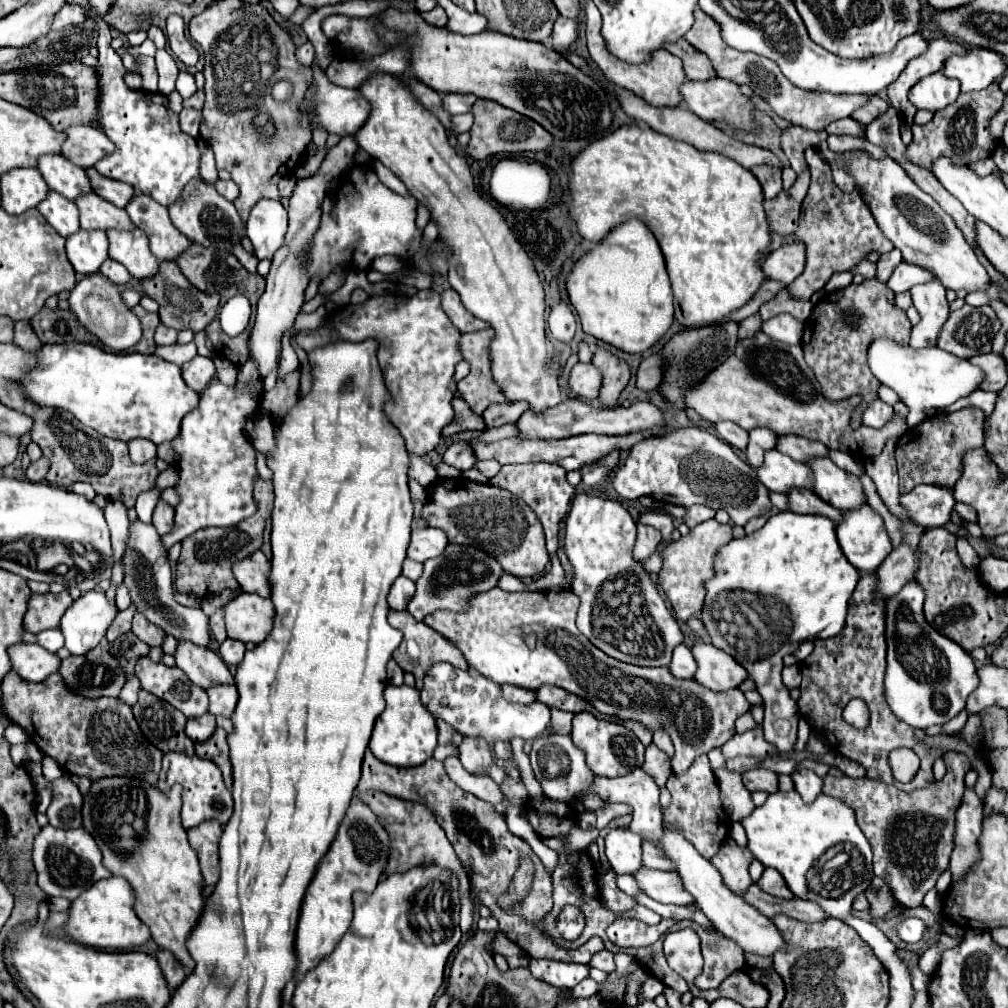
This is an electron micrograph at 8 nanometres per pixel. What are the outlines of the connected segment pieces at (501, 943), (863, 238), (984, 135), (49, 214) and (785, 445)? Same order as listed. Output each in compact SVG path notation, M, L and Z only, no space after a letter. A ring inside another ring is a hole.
M497 934L497 938L495 938L495 942L493 942L493 946L495 946L495 950L499 952L499 954L503 954L505 958L507 958L507 962L509 962L509 968L513 970L513 968L527 968L529 966L529 956L517 946L517 944L513 944L511 940L507 940L505 938L505 934Z
M807 148L805 158L809 164L809 172L811 172L811 186L801 206L799 228L789 236L771 234L771 244L761 254L767 255L785 244L803 242L807 264L805 264L803 274L789 286L789 290L793 290L797 298L809 300L817 290L821 290L827 284L831 274L851 270L871 250L889 252L893 250L893 244L881 234L881 228L877 226L859 188L855 188L851 194L839 190L831 178L829 164L819 158L815 148Z
M997 82L979 92L959 94L959 98L945 110L937 110L929 124L913 126L913 142L907 146L907 158L923 168L929 168L937 156L949 156L957 164L969 164L991 156L993 140L989 136L989 118L1003 106L1003 98L1005 94Z
M49 190L47 198L37 206L37 210L61 236L69 236L79 230L79 210L75 202L61 198L61 194L53 194L53 190Z
M787 434L787 436L779 436L777 438L777 446L775 446L781 454L791 456L797 462L807 460L809 456L827 456L827 446L815 440L807 440L795 434Z

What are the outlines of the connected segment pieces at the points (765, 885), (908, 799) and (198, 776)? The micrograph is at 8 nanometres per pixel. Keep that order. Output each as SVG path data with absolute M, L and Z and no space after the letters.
M765 868L765 872L761 874L761 878L755 882L761 890L765 890L771 896L779 896L779 898L793 898L793 892L787 888L785 880L781 878L781 874L777 874L777 870L773 868Z
M949 750L945 756L947 756L945 778L931 782L929 786L925 786L921 790L913 790L913 792L903 792L895 786L889 786L881 780L873 780L867 776L865 778L851 778L851 776L843 774L839 768L831 768L823 776L823 794L841 798L847 806L851 806L855 810L857 824L873 848L873 872L875 872L875 876L885 880L885 884L893 890L893 898L905 908L917 908L923 904L925 894L935 888L939 874L949 868L949 858L951 858L951 852L955 846L955 842L953 842L953 838L955 838L955 812L957 812L957 806L961 804L961 798L963 798L963 778L973 766L971 766L971 760L961 752Z
M169 752L163 756L167 764L167 780L159 780L159 786L163 792L167 792L173 784L183 786L183 806L181 806L181 820L183 828L193 828L205 820L219 820L221 824L227 824L231 812L233 812L233 798L231 792L225 788L221 770L215 762L209 762L207 758L201 758L197 754L181 754L181 752Z

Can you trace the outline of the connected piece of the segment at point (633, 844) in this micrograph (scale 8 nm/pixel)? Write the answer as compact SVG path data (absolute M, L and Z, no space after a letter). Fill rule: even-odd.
M611 828L605 836L605 856L617 874L633 874L641 868L641 836L629 828Z

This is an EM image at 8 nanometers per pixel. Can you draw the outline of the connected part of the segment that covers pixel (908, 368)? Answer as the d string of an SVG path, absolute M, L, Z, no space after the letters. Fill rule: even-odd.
M877 338L869 346L869 368L873 376L893 388L901 402L909 408L907 414L907 424L917 426L919 422L925 420L925 410L935 408L943 410L955 400L971 394L973 390L979 388L983 380L983 372L969 364L969 360L963 360L951 352L945 352L937 346L931 348L913 348L913 346L903 346L899 342L893 342L891 338Z

